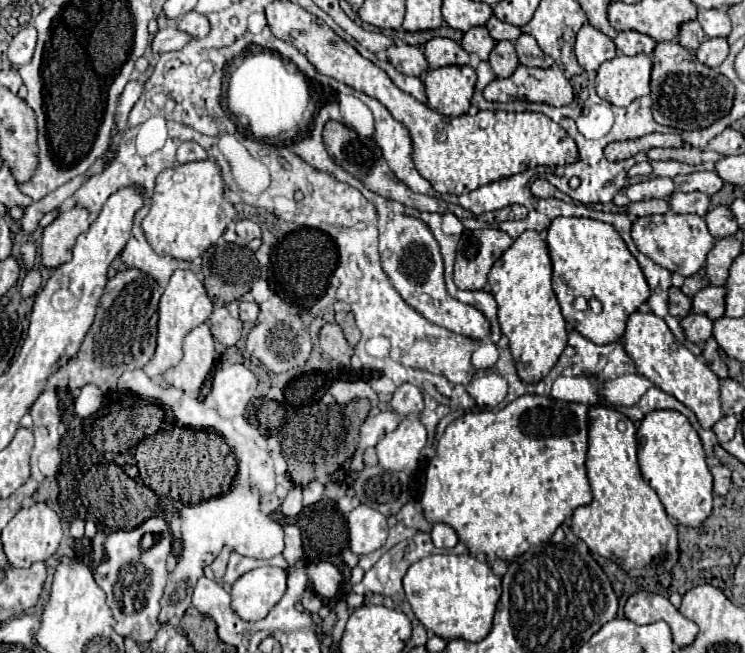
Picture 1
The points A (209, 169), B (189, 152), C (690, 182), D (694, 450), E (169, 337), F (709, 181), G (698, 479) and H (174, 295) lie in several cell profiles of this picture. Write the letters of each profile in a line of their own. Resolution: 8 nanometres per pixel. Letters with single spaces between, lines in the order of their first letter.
A
B
C F
D G
E H

